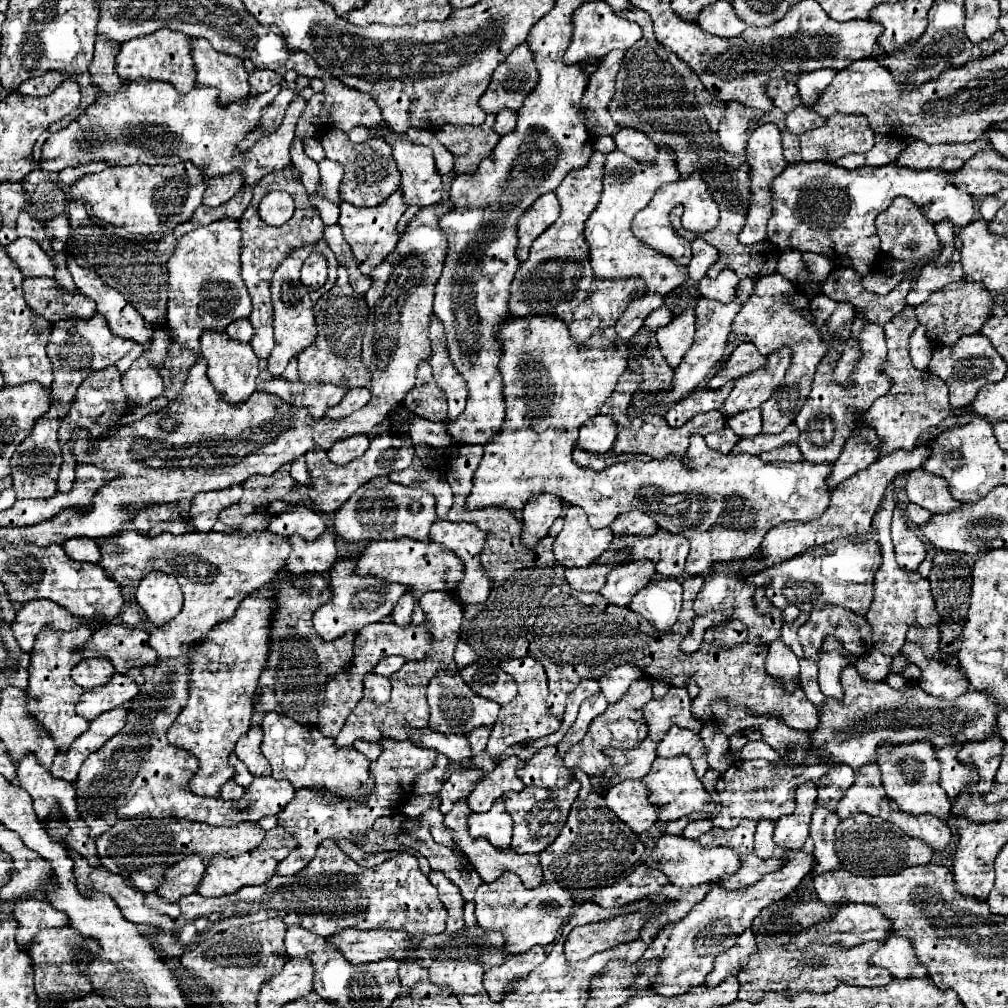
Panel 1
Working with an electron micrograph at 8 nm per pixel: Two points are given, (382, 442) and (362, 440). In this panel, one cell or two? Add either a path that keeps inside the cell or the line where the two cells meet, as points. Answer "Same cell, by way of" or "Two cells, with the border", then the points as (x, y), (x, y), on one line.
Two cells, with the border (328, 451), (327, 455), (330, 462), (338, 466), (345, 466), (347, 463), (357, 459), (357, 457), (365, 454), (370, 445), (370, 438)

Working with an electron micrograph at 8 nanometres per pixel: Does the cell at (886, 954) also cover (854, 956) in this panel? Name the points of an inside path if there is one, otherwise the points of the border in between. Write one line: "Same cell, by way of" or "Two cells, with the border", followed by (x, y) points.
Two cells, with the border (880, 942), (879, 948), (874, 950), (874, 955), (869, 959), (869, 963), (884, 967), (888, 970), (890, 976), (894, 978)

